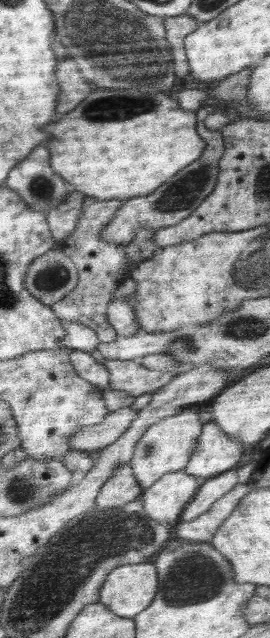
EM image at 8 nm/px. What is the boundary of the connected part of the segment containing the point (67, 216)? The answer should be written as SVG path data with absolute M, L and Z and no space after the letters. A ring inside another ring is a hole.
M78 192L69 194L64 201L52 209L46 215L50 223L50 230L58 245L62 243L76 228L76 222L80 220L80 208L84 202L85 195Z

